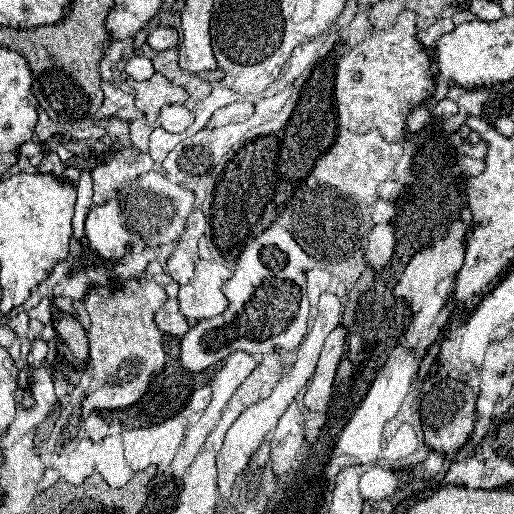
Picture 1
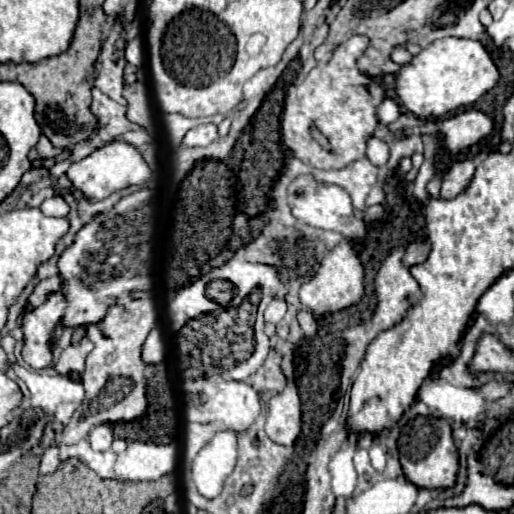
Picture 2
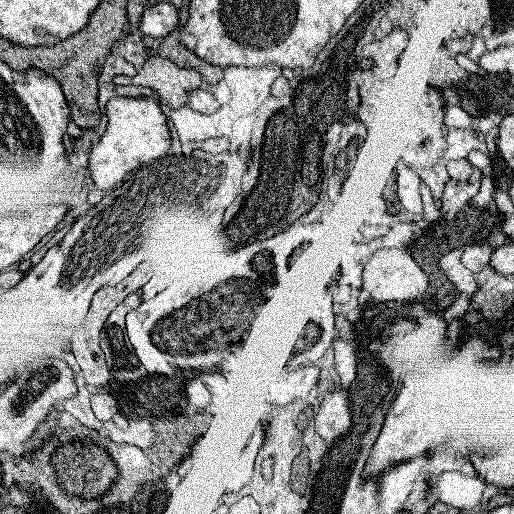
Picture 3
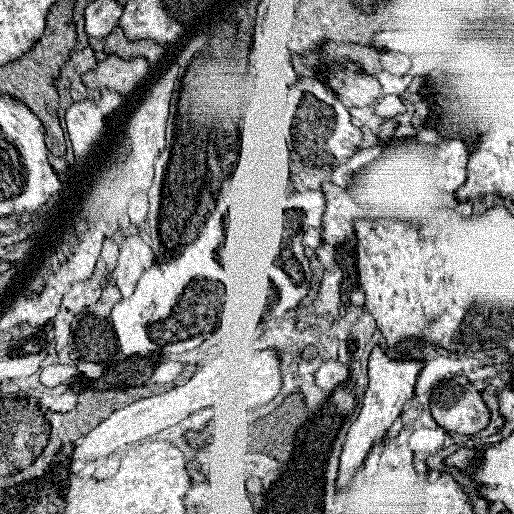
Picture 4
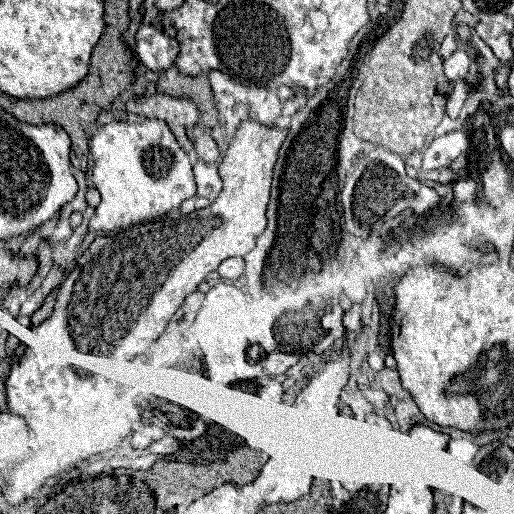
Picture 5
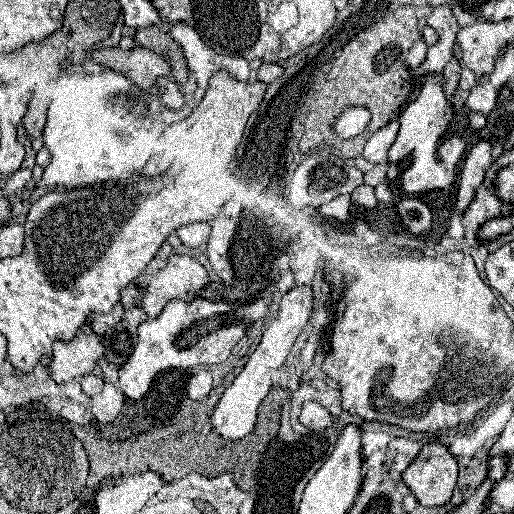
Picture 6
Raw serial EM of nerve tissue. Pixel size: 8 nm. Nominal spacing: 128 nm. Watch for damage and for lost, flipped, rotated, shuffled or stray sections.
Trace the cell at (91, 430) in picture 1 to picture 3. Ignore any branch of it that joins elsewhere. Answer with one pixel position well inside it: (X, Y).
(103, 405)

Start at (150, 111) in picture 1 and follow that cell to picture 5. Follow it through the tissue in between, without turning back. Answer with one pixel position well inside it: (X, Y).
(178, 115)

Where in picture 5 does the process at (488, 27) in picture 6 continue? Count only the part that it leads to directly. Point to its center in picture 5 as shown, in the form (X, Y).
(496, 30)

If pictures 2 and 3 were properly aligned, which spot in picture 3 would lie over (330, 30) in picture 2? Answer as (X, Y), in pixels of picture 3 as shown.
(390, 4)

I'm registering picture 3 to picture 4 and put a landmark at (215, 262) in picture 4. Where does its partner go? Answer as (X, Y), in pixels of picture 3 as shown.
(260, 277)

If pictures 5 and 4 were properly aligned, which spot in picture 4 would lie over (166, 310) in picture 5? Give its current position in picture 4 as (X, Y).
(94, 249)

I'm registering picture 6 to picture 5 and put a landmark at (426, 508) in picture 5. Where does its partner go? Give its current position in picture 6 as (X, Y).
(369, 457)

